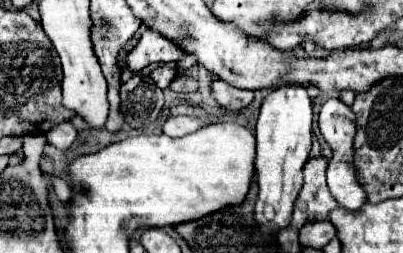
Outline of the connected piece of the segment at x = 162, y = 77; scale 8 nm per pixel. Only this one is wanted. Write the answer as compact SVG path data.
M158 66L158 68L154 68L154 70L150 72L150 78L156 82L158 88L164 90L164 88L170 86L174 74L176 74L176 70L174 70L172 66Z

